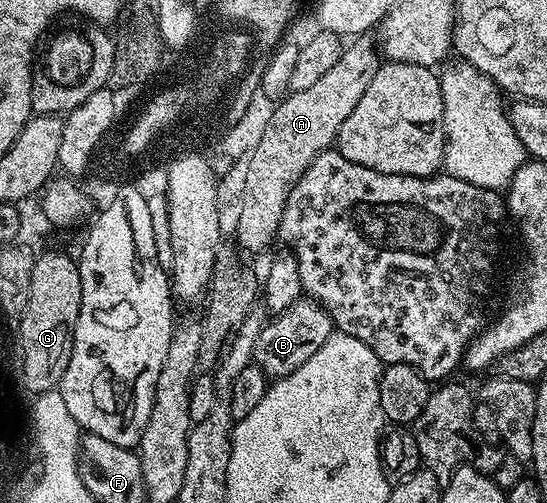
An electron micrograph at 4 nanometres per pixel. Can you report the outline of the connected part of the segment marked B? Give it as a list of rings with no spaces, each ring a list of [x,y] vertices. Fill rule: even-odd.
[[[303,299],[294,301],[290,309],[267,320],[260,331],[260,339],[254,344],[253,364],[261,367],[267,378],[277,379],[292,375],[300,363],[308,363],[324,343],[328,343],[331,333],[335,332],[334,320],[326,314],[317,301]]]

